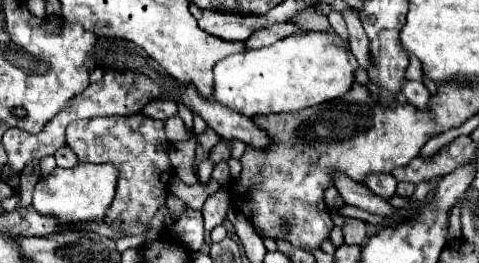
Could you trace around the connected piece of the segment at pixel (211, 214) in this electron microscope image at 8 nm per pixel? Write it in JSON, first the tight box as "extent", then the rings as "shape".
{"extent":[203,186,231,246],"shape":[[[221,186],[215,194],[211,194],[205,204],[203,204],[203,218],[205,218],[205,246],[211,244],[211,230],[217,224],[223,224],[223,220],[227,218],[227,210],[231,206],[231,198],[229,198],[229,190],[225,190],[225,186]]]}

